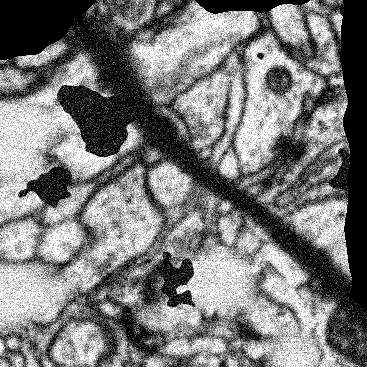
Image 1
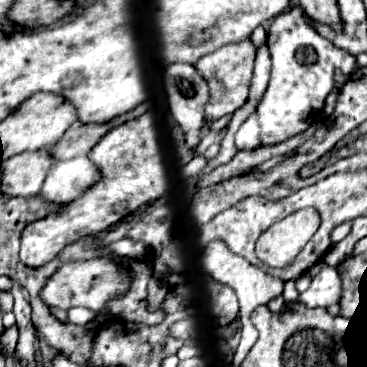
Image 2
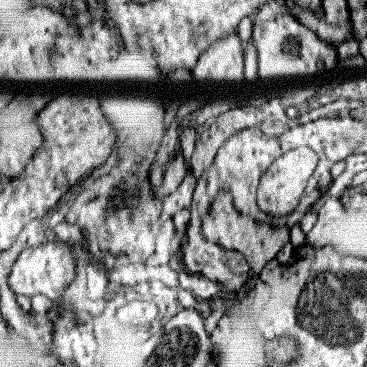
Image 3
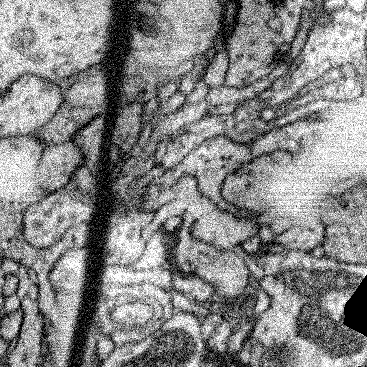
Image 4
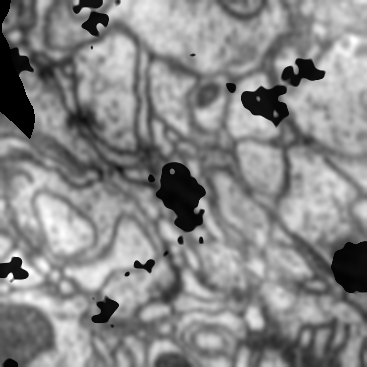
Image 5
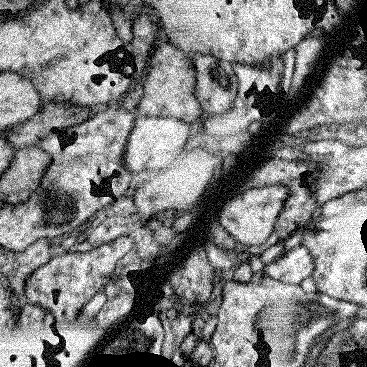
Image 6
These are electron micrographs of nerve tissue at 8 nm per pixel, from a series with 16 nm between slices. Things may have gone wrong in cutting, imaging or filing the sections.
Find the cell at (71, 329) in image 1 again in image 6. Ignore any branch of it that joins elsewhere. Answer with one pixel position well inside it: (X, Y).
(69, 285)

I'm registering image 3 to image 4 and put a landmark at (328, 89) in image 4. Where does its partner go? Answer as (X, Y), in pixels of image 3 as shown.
(344, 90)

